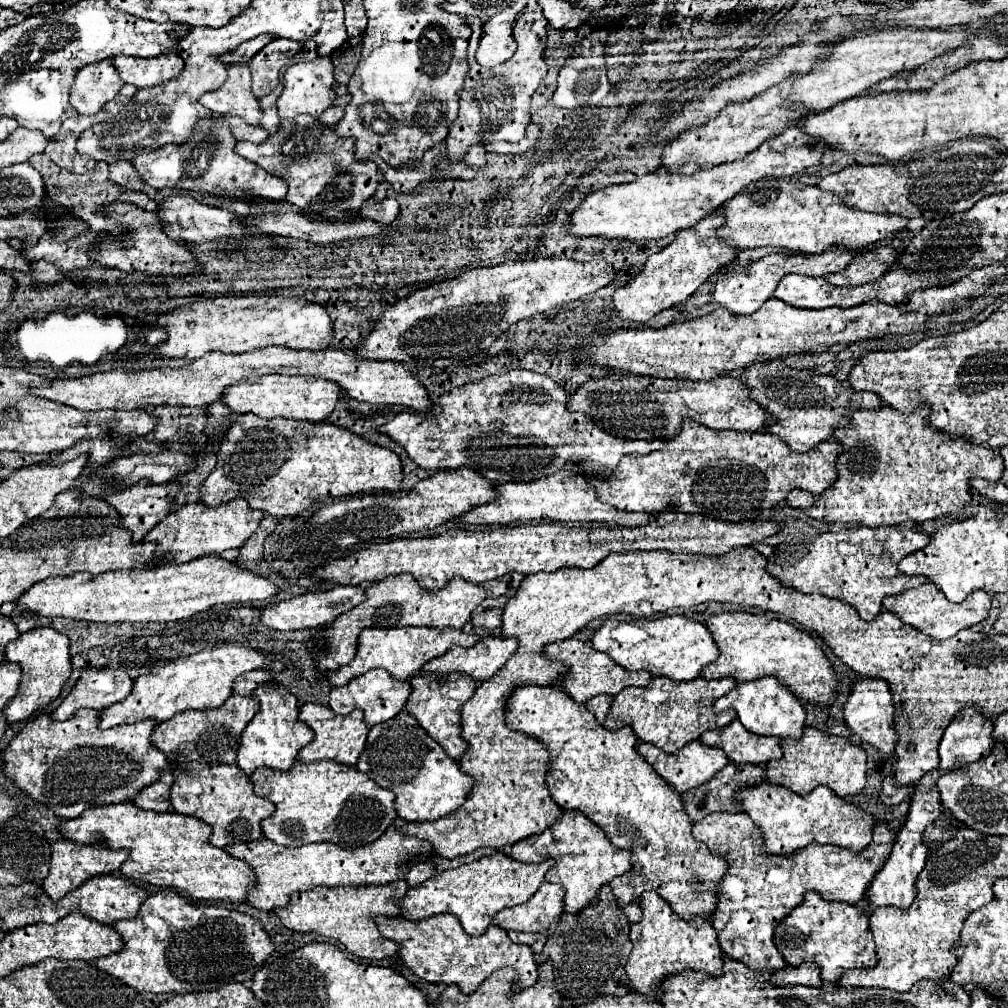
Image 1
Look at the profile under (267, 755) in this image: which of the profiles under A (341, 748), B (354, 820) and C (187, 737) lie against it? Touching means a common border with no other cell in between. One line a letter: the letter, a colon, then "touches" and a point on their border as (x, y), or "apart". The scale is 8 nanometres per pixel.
A: touches (309, 727)
B: touches (272, 767)
C: touches (246, 725)

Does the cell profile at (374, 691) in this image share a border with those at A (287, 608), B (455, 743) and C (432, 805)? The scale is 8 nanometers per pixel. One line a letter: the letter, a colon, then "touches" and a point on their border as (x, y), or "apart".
A: apart
B: touches (409, 694)
C: touches (387, 719)

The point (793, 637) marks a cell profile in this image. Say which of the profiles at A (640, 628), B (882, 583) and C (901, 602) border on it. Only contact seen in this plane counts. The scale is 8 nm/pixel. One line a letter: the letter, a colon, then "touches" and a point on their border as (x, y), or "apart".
A: touches (715, 645)
B: apart
C: apart

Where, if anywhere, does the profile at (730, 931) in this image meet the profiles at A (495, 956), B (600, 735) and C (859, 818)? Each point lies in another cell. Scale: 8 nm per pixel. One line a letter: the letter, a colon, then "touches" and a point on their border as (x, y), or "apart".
A: apart
B: touches (716, 856)
C: touches (808, 843)

